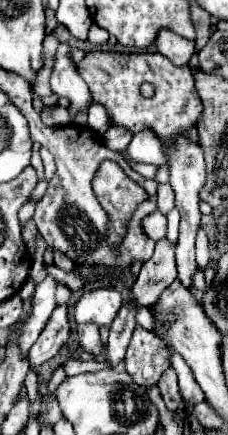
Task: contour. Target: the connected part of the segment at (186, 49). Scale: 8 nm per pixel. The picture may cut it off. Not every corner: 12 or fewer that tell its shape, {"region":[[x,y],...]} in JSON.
{"region":[[163,30],[155,42],[157,52],[173,64],[187,64],[195,42]]}

